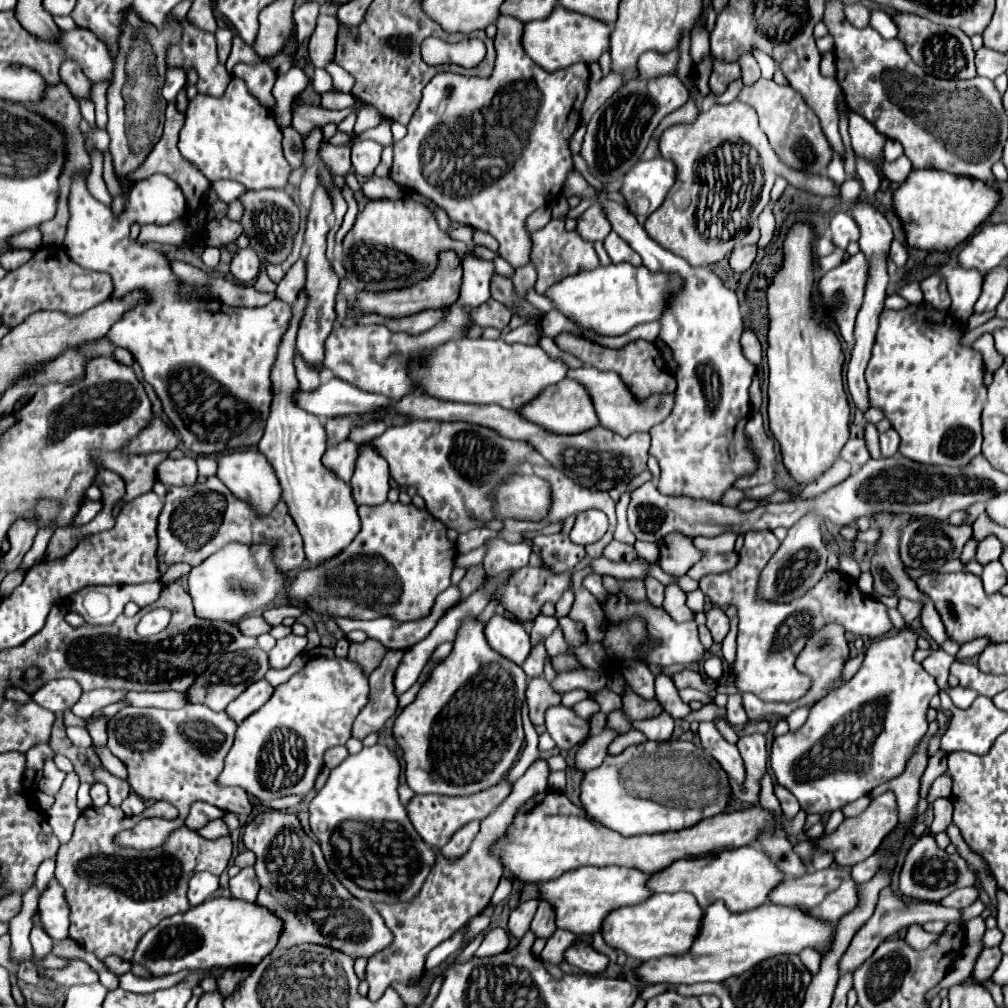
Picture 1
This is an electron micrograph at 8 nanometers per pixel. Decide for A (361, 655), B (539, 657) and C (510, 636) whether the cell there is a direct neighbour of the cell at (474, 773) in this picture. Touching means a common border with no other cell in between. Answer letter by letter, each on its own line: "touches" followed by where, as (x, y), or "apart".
A: apart
B: touches (524, 672)
C: touches (497, 651)

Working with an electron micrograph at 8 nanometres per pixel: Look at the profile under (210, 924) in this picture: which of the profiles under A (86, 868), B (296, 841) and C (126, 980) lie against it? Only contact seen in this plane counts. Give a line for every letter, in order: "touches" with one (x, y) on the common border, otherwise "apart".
A: touches (152, 927)
B: touches (276, 916)
C: touches (165, 975)

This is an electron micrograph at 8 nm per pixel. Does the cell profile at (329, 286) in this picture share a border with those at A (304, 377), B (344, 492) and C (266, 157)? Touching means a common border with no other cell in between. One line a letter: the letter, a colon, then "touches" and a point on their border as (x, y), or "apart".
A: touches (304, 360)
B: touches (301, 318)
C: apart

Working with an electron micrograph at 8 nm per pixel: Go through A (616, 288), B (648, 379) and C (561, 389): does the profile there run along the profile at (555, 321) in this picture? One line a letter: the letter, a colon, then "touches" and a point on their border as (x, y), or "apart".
A: touches (566, 317)
B: touches (572, 334)
C: apart

